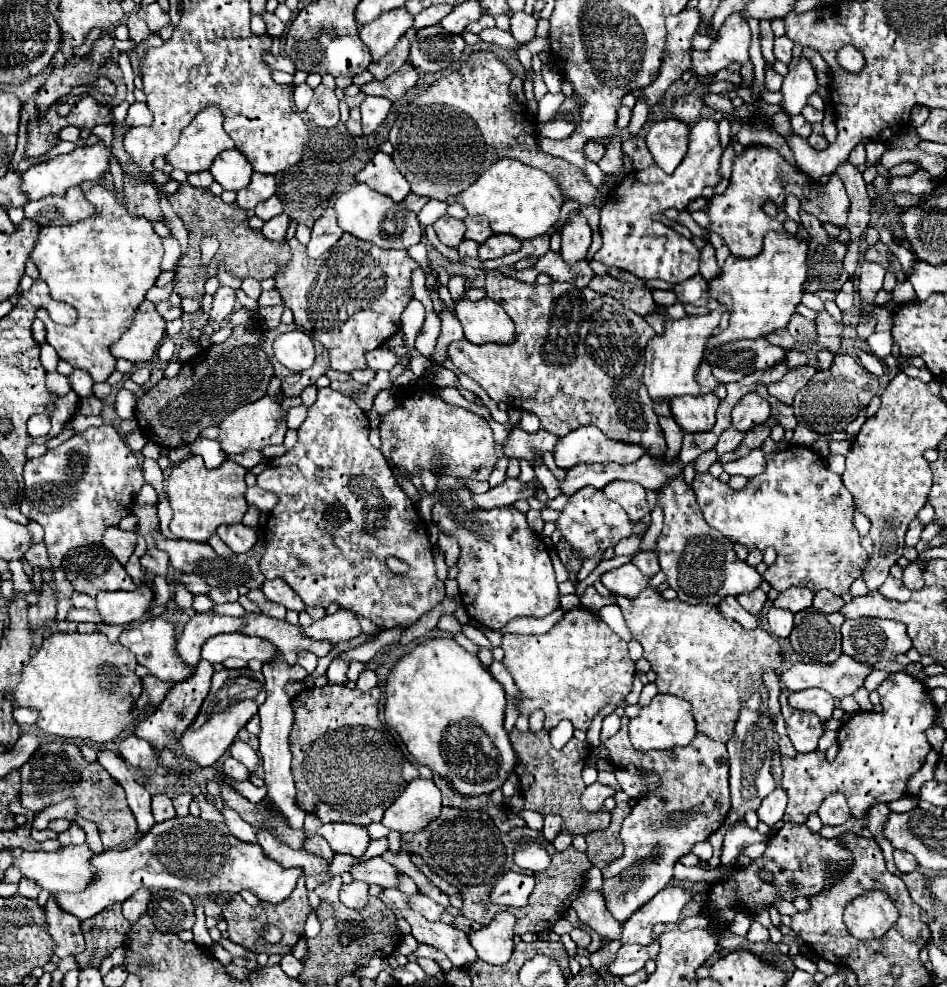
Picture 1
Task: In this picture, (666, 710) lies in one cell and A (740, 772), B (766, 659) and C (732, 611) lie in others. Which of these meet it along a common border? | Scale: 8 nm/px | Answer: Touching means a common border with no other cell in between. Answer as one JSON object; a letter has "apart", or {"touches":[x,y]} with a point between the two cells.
{"A":"apart","B":{"touches":[687,702]},"C":"apart"}

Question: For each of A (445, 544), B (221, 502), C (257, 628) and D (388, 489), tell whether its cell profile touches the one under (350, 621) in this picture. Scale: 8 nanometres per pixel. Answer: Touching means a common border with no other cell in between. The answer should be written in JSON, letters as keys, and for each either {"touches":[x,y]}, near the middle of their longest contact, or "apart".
{"A":"apart","B":"apart","C":{"touches":[315,639]},"D":{"touches":[349,609]}}

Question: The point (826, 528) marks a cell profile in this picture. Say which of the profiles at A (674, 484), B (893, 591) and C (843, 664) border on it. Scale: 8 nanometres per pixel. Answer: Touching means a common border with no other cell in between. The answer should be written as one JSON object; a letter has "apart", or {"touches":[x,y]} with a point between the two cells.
{"A":{"touches":[705,519]},"B":"apart","C":"apart"}

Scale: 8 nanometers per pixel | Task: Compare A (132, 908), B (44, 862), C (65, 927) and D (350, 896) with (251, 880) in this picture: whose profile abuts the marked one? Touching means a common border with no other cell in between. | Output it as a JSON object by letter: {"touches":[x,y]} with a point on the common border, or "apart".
{"A":{"touches":[136,893]},"B":{"touches":[89,885]},"C":{"touches":[66,910]},"D":"apart"}

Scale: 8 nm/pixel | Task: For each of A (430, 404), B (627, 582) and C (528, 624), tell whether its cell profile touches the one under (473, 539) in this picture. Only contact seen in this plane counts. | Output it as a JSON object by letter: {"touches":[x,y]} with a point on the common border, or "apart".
{"A":{"touches":[449,474]},"B":"apart","C":{"touches":[527,616]}}

